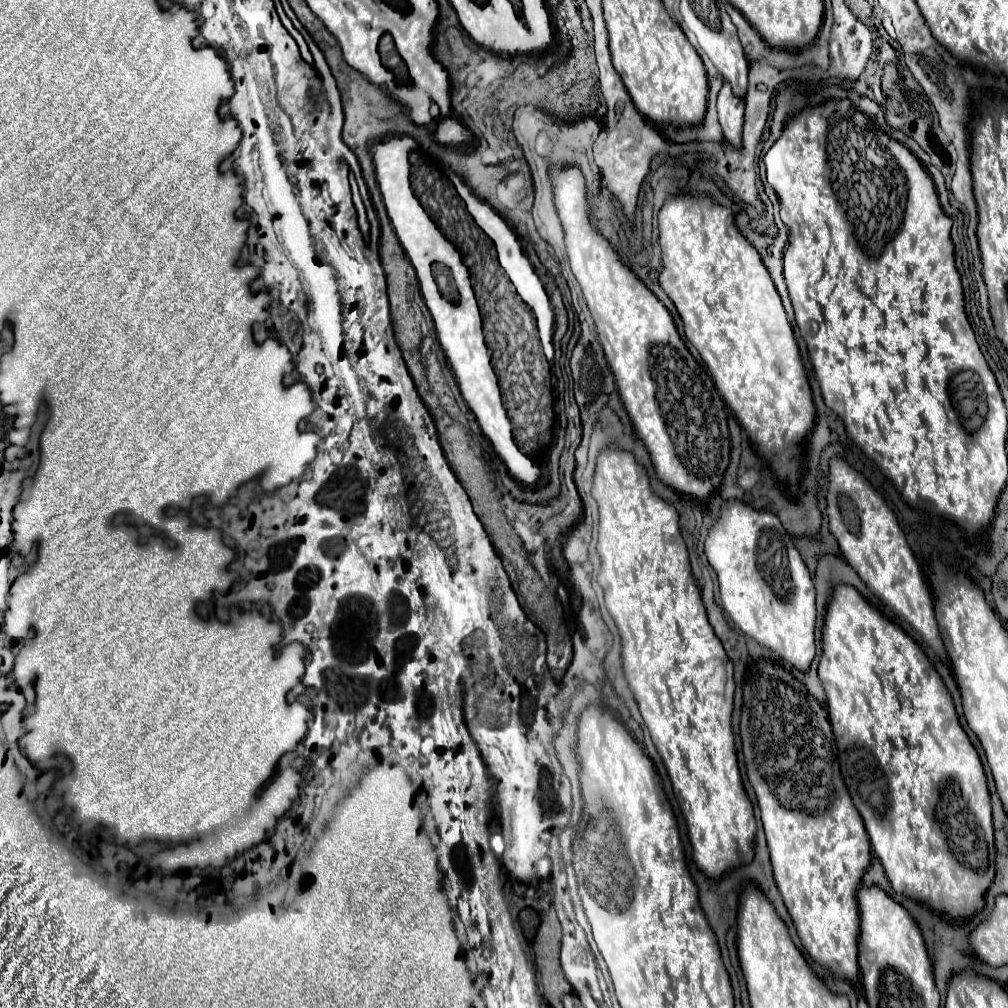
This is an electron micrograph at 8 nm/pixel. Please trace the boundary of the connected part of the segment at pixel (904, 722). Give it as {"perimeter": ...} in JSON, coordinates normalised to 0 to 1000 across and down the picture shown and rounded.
{"perimeter":[[[832,579],[826,587],[826,593],[824,593],[824,597],[820,601],[820,609],[818,609],[816,651],[813,655],[813,673],[816,675],[816,683],[820,687],[820,708],[822,708],[824,720],[826,720],[838,780],[846,792],[846,798],[850,800],[852,808],[856,810],[866,845],[874,853],[874,857],[878,861],[878,869],[884,875],[886,883],[890,887],[896,887],[900,891],[906,891],[906,893],[922,899],[926,905],[939,909],[941,913],[955,913],[955,911],[961,911],[965,905],[971,905],[977,899],[977,885],[987,871],[985,813],[983,813],[983,794],[981,794],[979,774],[977,774],[977,766],[975,766],[971,748],[951,718],[943,688],[938,683],[930,665],[926,663],[926,659],[922,657],[922,653],[918,651],[918,647],[914,643],[910,643],[910,639],[892,621],[888,621],[872,605],[868,605],[846,581]]]}

